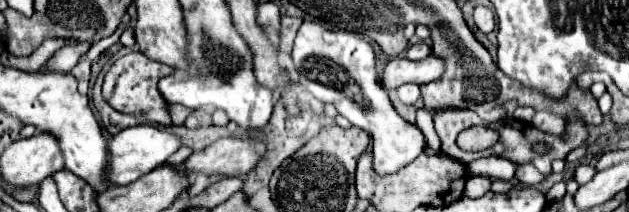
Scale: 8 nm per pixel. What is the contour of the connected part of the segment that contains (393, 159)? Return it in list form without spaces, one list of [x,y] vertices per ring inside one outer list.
[[[310,20],[302,22],[294,40],[292,60],[300,74],[300,82],[312,96],[316,96],[320,102],[334,104],[342,116],[372,136],[376,172],[392,174],[396,168],[410,164],[424,152],[426,138],[422,130],[404,120],[392,106],[388,94],[378,86],[372,44],[368,44],[360,34],[346,30],[332,32]]]

